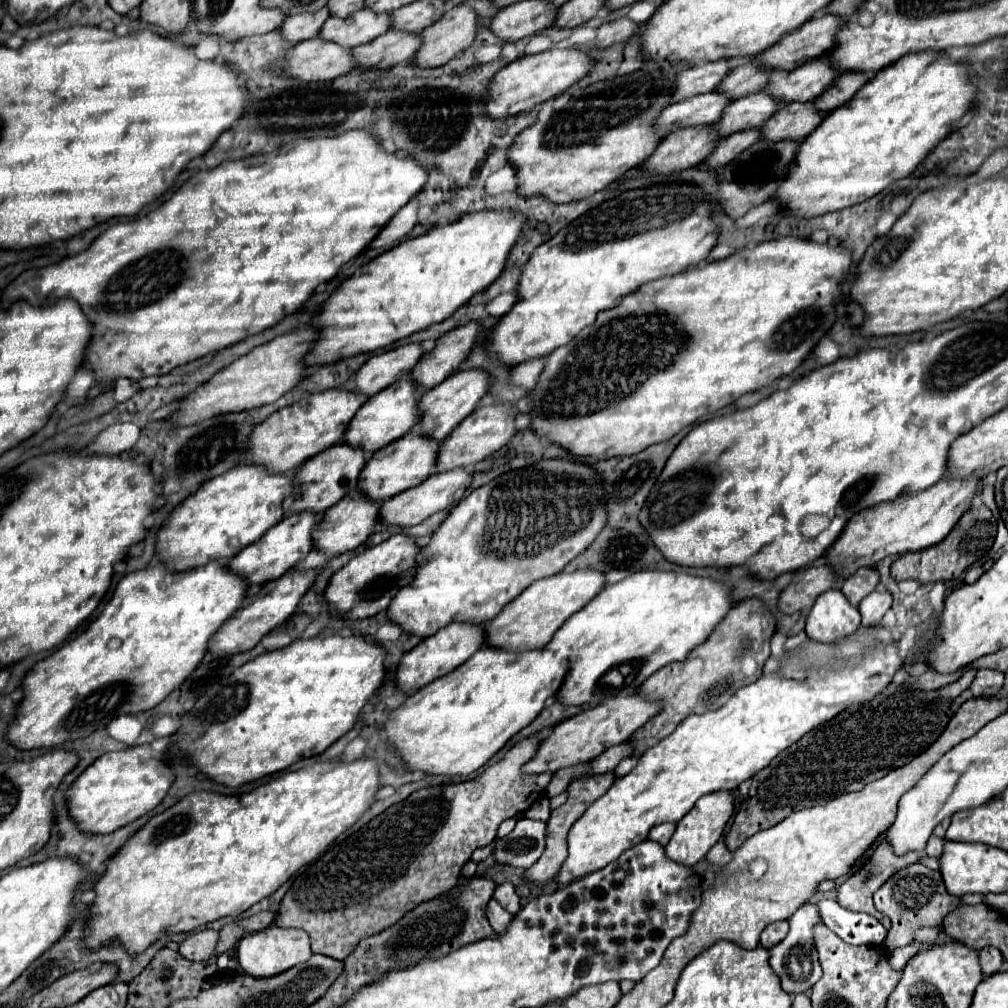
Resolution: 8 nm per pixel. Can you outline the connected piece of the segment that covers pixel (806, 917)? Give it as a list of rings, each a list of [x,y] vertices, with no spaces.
[[[803,904],[791,918],[789,918],[791,930],[787,934],[787,938],[783,942],[779,942],[777,946],[769,948],[771,952],[771,968],[775,970],[775,974],[781,978],[781,986],[785,992],[789,994],[799,994],[809,990],[819,978],[821,978],[821,964],[817,958],[817,950],[815,950],[815,940],[813,940],[813,928],[817,924],[821,924],[821,914],[817,904]]]

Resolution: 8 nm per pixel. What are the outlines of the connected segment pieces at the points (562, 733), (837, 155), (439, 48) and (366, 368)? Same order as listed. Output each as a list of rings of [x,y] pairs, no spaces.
[[[625,694],[619,698],[611,698],[605,704],[583,710],[563,722],[559,722],[553,732],[541,740],[537,754],[523,766],[525,774],[543,774],[557,772],[567,766],[575,766],[581,762],[589,762],[607,748],[625,742],[633,730],[641,728],[649,718],[653,718],[659,710],[657,702],[649,702],[637,694]]]
[[[933,50],[903,56],[895,64],[877,72],[845,106],[831,110],[821,126],[799,144],[797,160],[793,160],[789,174],[771,200],[777,200],[789,216],[799,218],[823,216],[869,200],[895,180],[907,178],[949,134],[951,126],[963,118],[969,104],[973,104],[973,84],[965,72],[965,64],[957,64],[945,58],[943,52]]]
[[[457,4],[449,8],[441,20],[421,30],[421,48],[413,56],[413,64],[419,68],[437,68],[447,64],[453,56],[471,46],[477,30],[475,12]]]
[[[407,344],[395,350],[371,356],[353,376],[355,392],[363,396],[373,396],[385,390],[389,384],[403,380],[409,376],[413,366],[417,364],[419,356],[423,356],[421,344]]]

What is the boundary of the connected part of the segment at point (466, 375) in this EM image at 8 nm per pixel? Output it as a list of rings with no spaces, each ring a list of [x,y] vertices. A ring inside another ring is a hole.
[[[465,370],[445,378],[439,386],[431,388],[421,396],[421,402],[417,404],[419,422],[415,426],[415,432],[421,436],[429,436],[433,440],[445,440],[451,434],[451,430],[475,410],[475,406],[487,394],[487,390],[489,390],[489,376],[483,370]]]

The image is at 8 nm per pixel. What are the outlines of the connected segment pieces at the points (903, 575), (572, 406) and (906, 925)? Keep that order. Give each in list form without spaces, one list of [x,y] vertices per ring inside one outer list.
[[[987,506],[969,508],[943,542],[939,542],[931,548],[919,550],[919,552],[907,552],[907,554],[899,556],[891,564],[891,576],[897,582],[913,578],[913,580],[919,580],[921,584],[959,578],[971,564],[979,564],[987,556],[987,552],[993,546],[995,534],[997,534],[997,520],[991,514],[991,510]]]
[[[785,236],[771,242],[761,242],[751,248],[743,248],[735,252],[729,258],[707,262],[697,268],[691,268],[687,272],[681,272],[677,276],[665,276],[661,280],[655,280],[653,284],[643,284],[635,292],[623,298],[623,302],[617,308],[605,310],[597,316],[593,326],[587,326],[581,330],[569,344],[557,348],[551,356],[547,356],[545,368],[535,384],[535,388],[529,392],[531,396],[531,424],[529,428],[543,440],[549,440],[551,444],[557,444],[565,450],[569,450],[573,456],[589,456],[595,460],[603,458],[615,458],[615,456],[633,456],[637,452],[643,452],[651,444],[665,442],[673,438],[683,428],[695,424],[699,418],[717,412],[719,408],[729,406],[739,396],[747,392],[761,390],[769,386],[773,380],[791,374],[813,350],[813,346],[827,334],[827,330],[835,324],[835,308],[833,302],[839,296],[841,282],[845,278],[845,272],[851,266],[851,252],[843,246],[829,246],[829,244],[817,244],[805,238],[797,236]]]
[[[921,862],[911,864],[907,868],[901,868],[899,872],[895,872],[875,892],[873,900],[875,900],[875,908],[881,910],[885,916],[889,916],[891,922],[893,922],[893,928],[889,930],[887,940],[885,940],[887,948],[897,948],[897,946],[909,944],[913,940],[913,934],[915,934],[917,928],[941,926],[943,918],[961,904],[961,898],[951,896],[945,890],[941,874],[937,870],[931,870],[931,868],[923,866]]]

